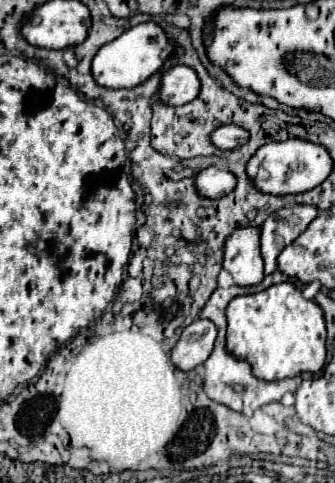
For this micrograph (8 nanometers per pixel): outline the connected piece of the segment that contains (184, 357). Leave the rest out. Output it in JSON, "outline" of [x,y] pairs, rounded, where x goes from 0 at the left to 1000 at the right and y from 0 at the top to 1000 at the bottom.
{"outline":[[[600,658],[570,667],[546,683],[534,708],[510,729],[516,754],[546,770],[582,766],[624,741],[642,700],[648,700],[648,679],[636,667],[600,663]]]}

